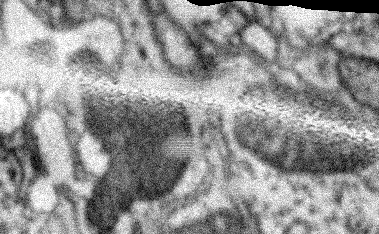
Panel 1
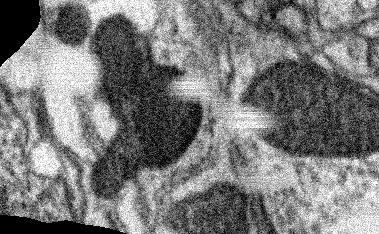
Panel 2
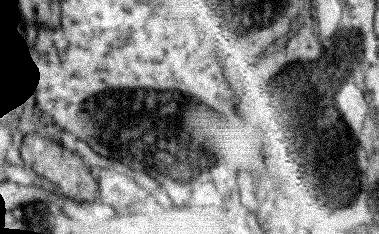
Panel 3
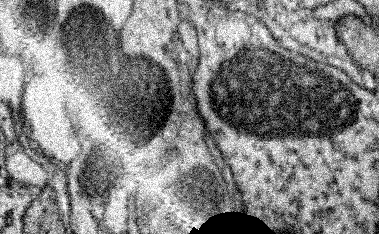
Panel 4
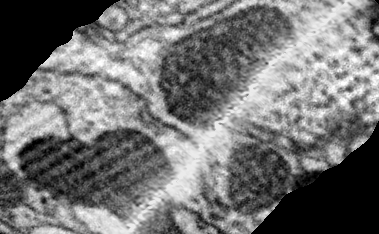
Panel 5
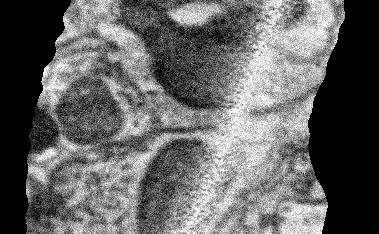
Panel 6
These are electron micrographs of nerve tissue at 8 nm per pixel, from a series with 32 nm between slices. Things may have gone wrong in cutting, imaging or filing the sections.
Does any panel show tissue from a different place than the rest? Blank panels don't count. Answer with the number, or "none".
none

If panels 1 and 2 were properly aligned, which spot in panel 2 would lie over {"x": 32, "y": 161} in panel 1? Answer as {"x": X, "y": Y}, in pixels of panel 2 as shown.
{"x": 39, "y": 123}

